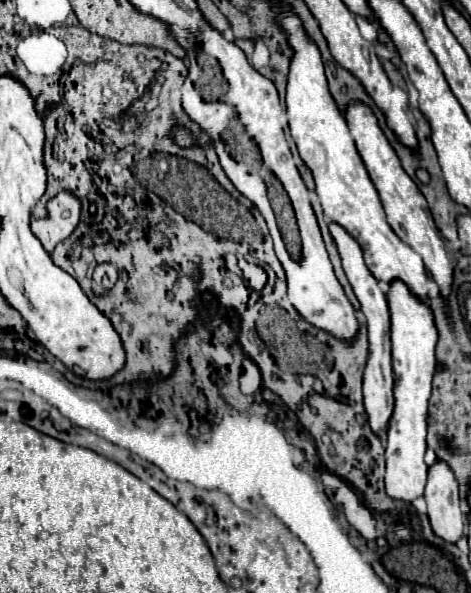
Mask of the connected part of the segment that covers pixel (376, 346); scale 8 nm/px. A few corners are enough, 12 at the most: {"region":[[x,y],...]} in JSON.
{"region":[[329,233],[369,329],[363,397],[375,435],[393,415],[387,297],[361,245]]}

